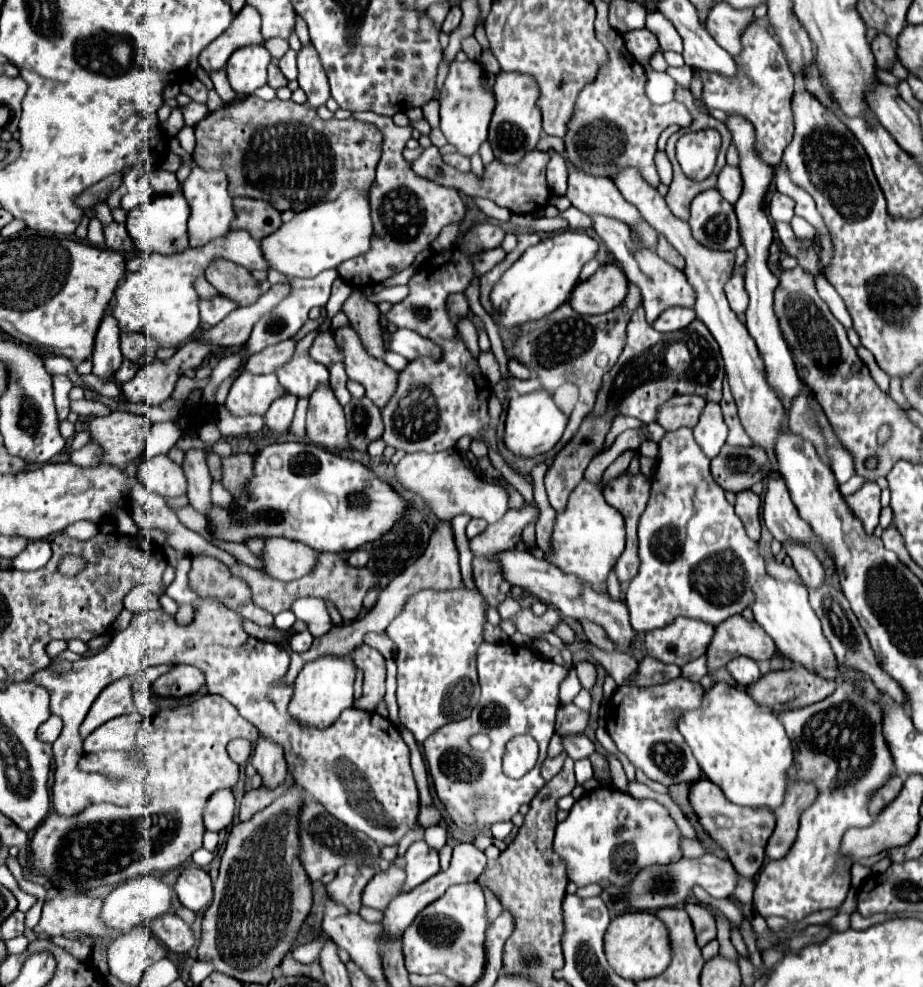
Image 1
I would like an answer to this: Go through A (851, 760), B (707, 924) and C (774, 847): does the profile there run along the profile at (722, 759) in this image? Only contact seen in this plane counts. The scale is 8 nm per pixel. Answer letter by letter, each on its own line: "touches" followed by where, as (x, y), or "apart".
A: touches (791, 745)
B: apart
C: touches (784, 796)

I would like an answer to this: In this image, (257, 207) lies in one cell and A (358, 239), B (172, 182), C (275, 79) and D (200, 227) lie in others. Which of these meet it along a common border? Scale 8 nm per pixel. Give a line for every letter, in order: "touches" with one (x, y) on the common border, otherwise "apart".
A: touches (271, 232)
B: apart
C: apart
D: touches (235, 214)

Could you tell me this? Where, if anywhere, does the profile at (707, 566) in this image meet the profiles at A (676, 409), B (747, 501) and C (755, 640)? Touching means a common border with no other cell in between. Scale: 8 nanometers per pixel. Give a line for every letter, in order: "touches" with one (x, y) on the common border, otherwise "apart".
A: touches (680, 427)
B: touches (744, 526)
C: touches (727, 618)

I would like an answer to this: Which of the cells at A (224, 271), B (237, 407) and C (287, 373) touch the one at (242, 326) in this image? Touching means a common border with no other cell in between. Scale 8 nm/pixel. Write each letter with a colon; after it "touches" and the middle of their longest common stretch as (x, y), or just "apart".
A: touches (256, 299)
B: apart
C: apart

